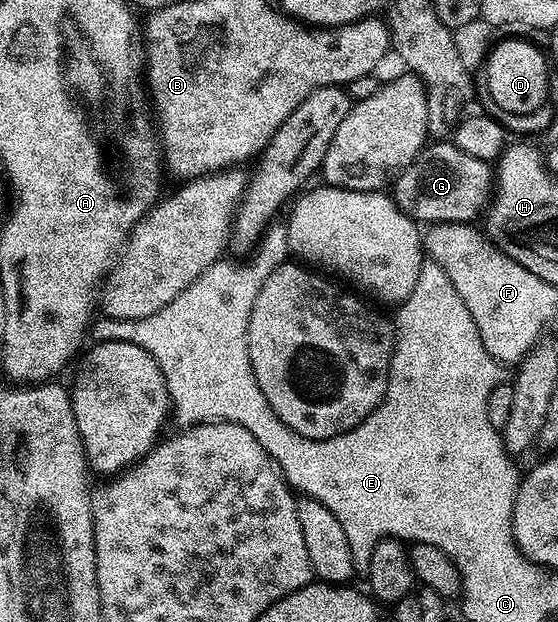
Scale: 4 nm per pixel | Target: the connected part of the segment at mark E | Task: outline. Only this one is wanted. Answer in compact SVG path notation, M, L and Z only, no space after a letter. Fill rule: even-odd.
M271 223L270 227L263 232L262 239L254 245L252 251L247 255L250 256L247 260L238 261L229 260L229 258L218 260L212 266L208 266L208 270L204 270L204 274L200 274L200 278L196 278L196 282L192 282L176 298L172 298L172 302L168 306L156 310L156 314L152 314L143 320L95 319L90 325L89 339L94 342L123 340L148 350L148 354L152 354L152 358L164 374L166 389L170 391L172 412L173 415L178 415L179 425L189 426L191 424L205 424L215 420L226 420L229 424L244 426L244 430L248 430L248 434L252 434L252 438L256 438L256 442L260 442L260 446L264 446L267 454L274 459L276 466L282 472L282 476L286 479L286 483L290 485L295 493L301 494L303 497L309 497L311 500L318 500L340 520L340 525L343 526L344 532L348 536L355 573L362 574L363 572L363 574L366 574L370 572L372 550L377 546L379 540L393 538L399 542L407 542L406 540L414 542L419 539L418 528L420 531L426 532L425 544L436 546L440 550L444 550L444 554L449 556L458 556L458 560L462 560L462 564L466 564L466 568L474 568L474 564L470 564L470 560L486 560L486 556L478 556L478 548L486 548L486 544L494 544L494 552L502 552L502 556L514 556L514 552L510 552L510 537L514 535L514 499L518 493L520 472L514 469L513 463L515 461L502 442L501 431L494 428L492 422L488 422L488 406L486 405L488 394L492 394L492 390L497 384L503 383L502 371L504 371L504 368L499 361L492 358L492 354L488 354L488 350L476 330L476 322L472 322L472 314L468 314L468 306L464 306L460 294L456 294L456 286L452 286L448 274L444 274L444 270L435 260L427 259L423 263L422 273L416 282L416 290L412 290L409 298L397 309L398 320L396 316L394 357L390 360L390 377L388 378L388 386L382 403L376 406L376 410L372 410L372 414L368 414L368 418L364 418L364 422L360 422L352 430L327 440L309 440L300 434L296 434L296 430L292 430L284 422L280 422L280 418L272 410L272 406L268 406L268 398L264 398L264 394L254 377L254 371L250 365L250 355L248 354L248 342L246 341L248 338L248 322L252 314L252 306L256 302L256 294L260 294L265 280L280 265L287 263L290 255L291 250L288 246L285 223ZM175 310L181 310L183 316L190 319L191 324L196 326L192 334L195 338L201 340L198 344L198 356L194 356L194 364L190 364L190 356L186 356L186 348L182 344L181 335L174 332Z

